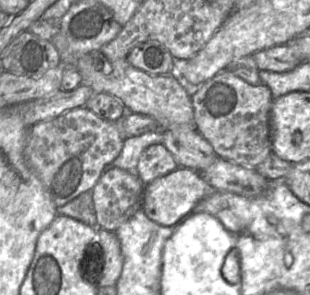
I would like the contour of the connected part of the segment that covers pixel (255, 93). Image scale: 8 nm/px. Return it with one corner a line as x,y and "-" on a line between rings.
228,70
190,91
194,126
212,145
218,157
255,169
271,153
270,111
273,98
265,85
254,86

